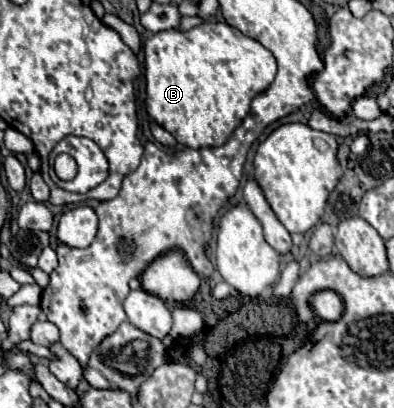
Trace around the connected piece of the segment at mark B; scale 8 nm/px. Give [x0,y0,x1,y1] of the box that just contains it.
[145,21,277,149]

